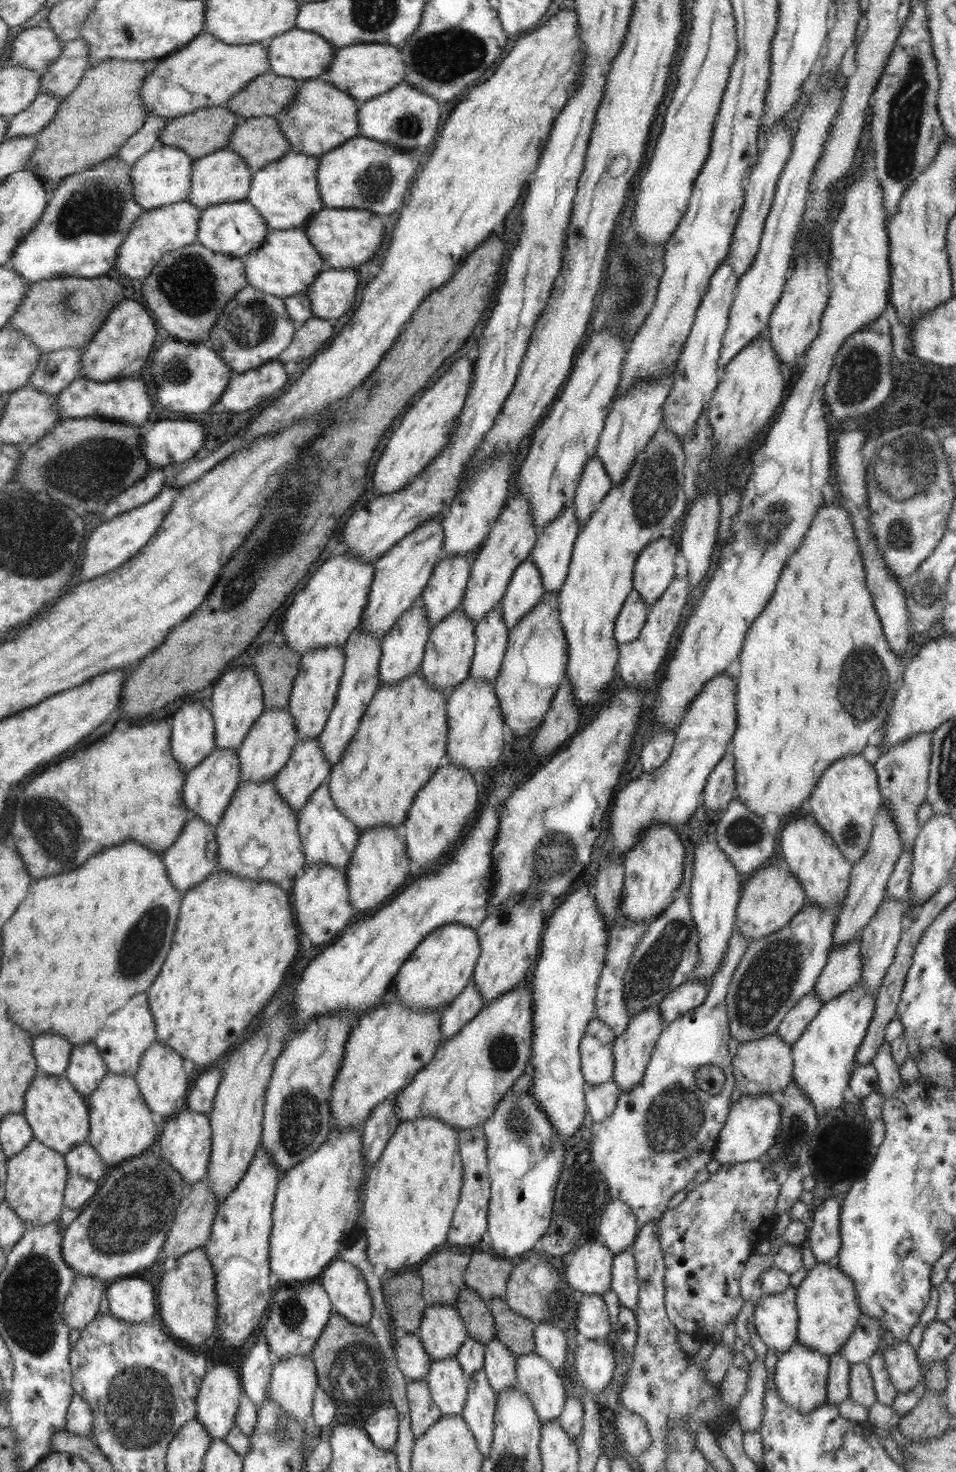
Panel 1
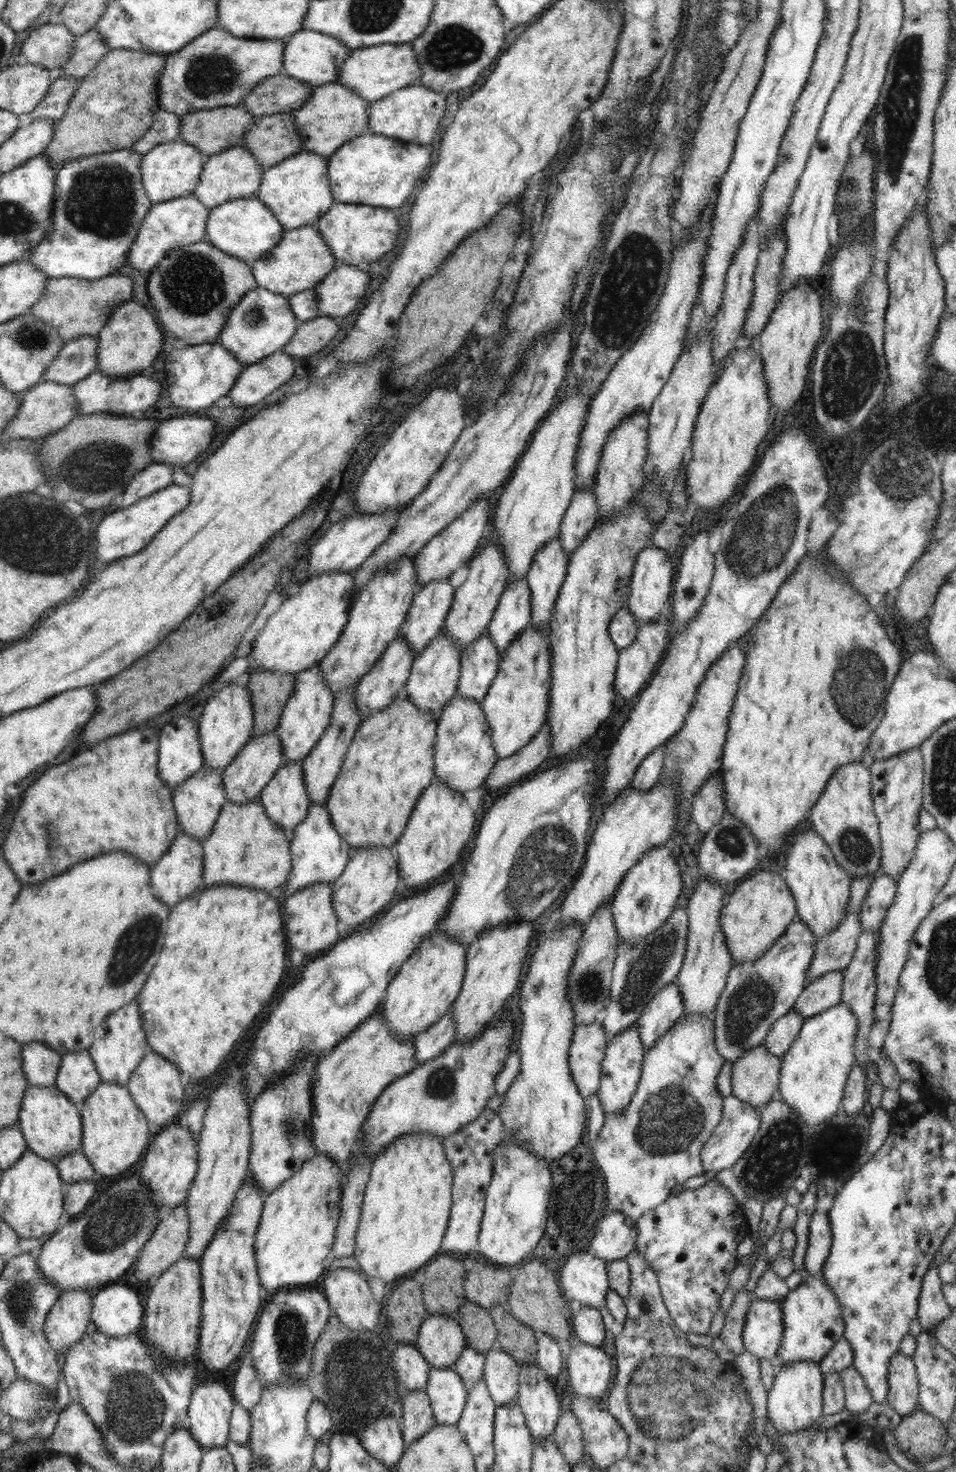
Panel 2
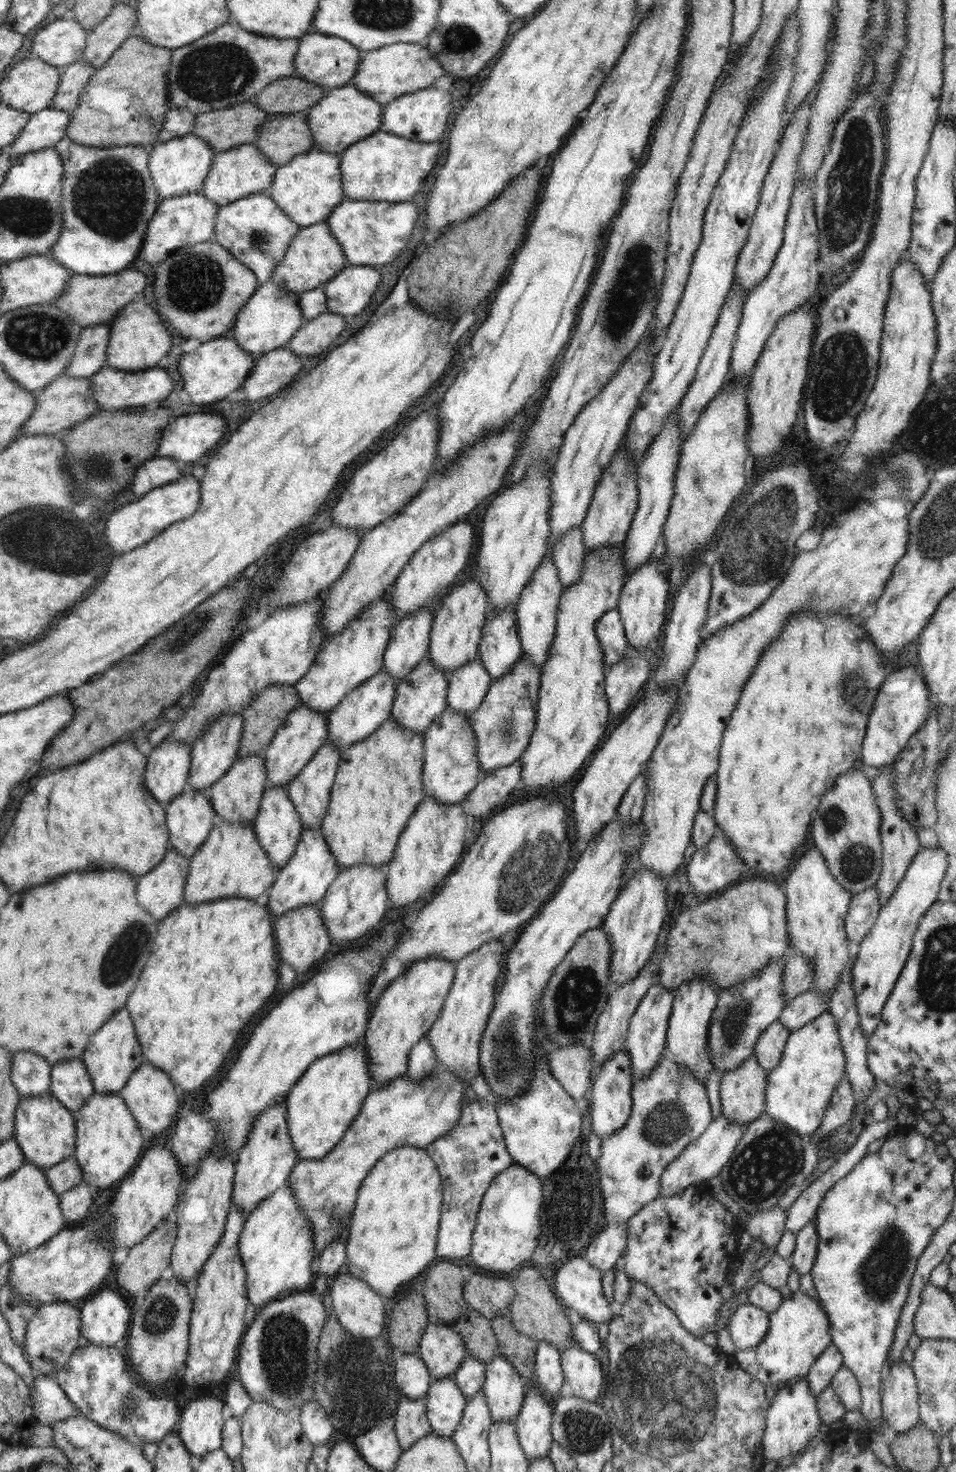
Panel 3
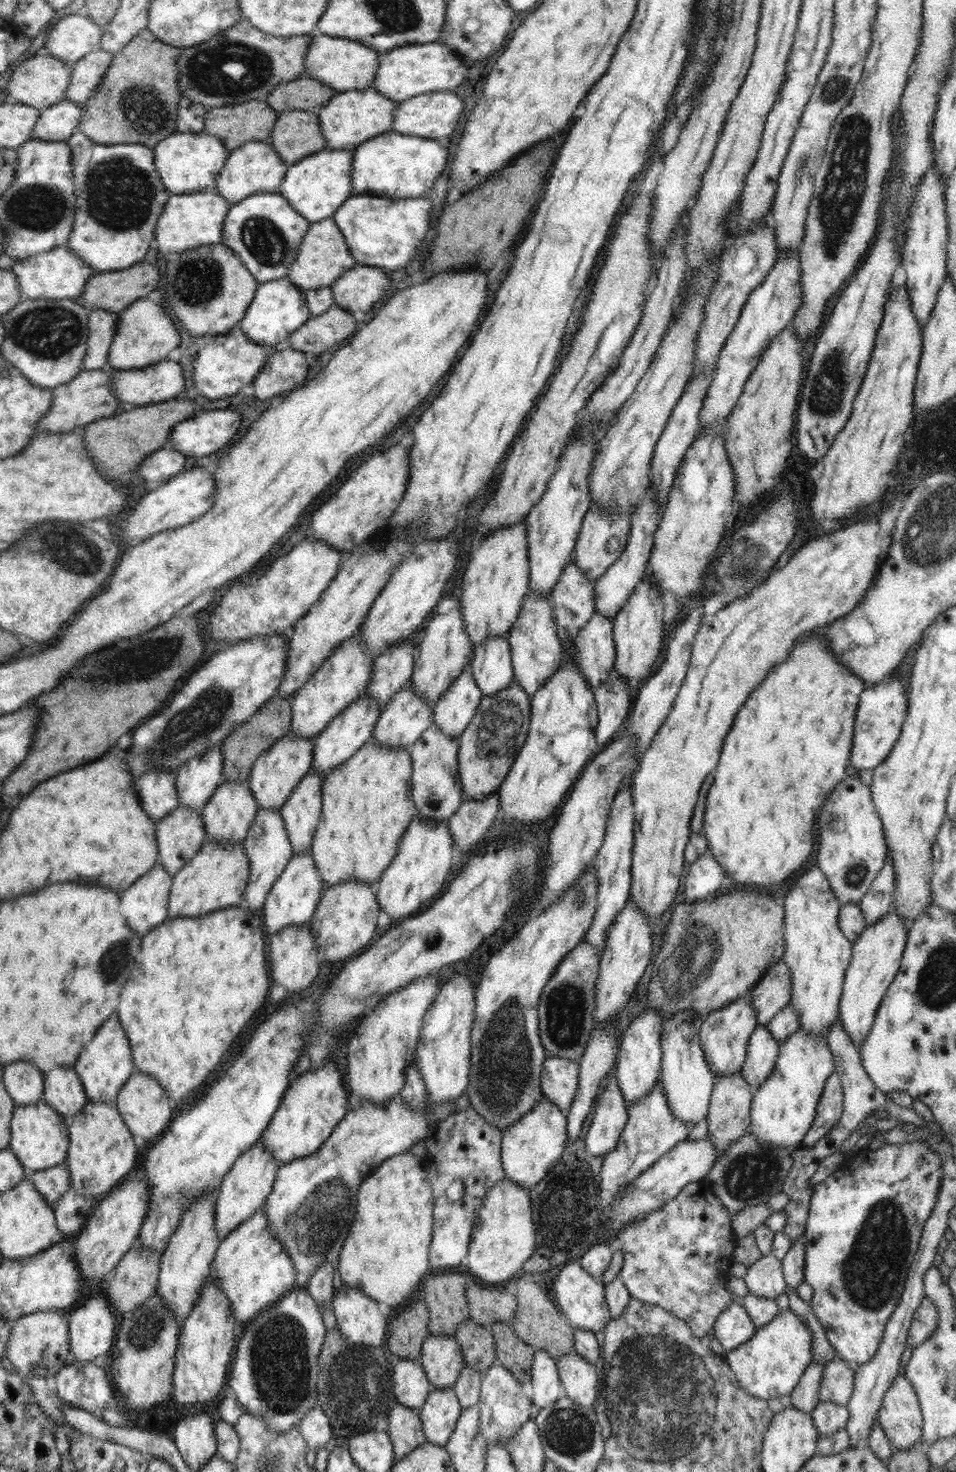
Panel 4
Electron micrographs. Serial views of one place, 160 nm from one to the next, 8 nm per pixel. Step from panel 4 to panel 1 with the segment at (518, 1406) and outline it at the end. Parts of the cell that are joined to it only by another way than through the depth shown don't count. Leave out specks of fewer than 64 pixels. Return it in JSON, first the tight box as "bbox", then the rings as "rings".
{"bbox":[483,1338,517,1394],"rings":[[[498,1338],[485,1345],[483,1371],[494,1393],[500,1394],[517,1383],[516,1359],[517,1356]]]}

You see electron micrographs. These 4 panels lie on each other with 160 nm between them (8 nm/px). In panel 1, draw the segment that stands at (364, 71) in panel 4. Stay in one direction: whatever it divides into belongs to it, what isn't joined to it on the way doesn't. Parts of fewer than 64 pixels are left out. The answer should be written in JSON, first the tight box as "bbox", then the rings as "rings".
{"bbox":[266,27,335,79],"rings":[[[294,27],[266,43],[270,72],[278,76],[298,79],[318,79],[324,74],[335,55],[335,48],[315,32]]]}

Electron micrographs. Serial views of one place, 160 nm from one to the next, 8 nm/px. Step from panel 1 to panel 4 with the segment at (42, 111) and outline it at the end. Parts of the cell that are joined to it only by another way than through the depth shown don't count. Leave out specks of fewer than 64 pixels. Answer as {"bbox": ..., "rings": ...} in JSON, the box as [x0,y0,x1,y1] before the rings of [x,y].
{"bbox":[67,49,113,106],"rings":[[[100,49],[77,60],[71,69],[71,81],[67,88],[67,100],[84,106],[101,83],[103,74],[113,62],[113,54]]]}

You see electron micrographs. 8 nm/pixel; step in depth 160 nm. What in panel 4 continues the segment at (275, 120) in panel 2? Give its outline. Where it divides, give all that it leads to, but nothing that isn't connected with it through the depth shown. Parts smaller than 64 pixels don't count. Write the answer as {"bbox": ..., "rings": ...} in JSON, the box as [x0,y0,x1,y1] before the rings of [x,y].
{"bbox":[270,110,327,165],"rings":[[[303,110],[277,113],[270,140],[285,165],[294,164],[327,146],[318,116]]]}

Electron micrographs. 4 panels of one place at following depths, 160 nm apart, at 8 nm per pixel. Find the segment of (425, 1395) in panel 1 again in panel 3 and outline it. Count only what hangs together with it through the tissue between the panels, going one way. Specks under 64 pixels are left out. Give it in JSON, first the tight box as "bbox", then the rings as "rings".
{"bbox":[393,1396,431,1451],"rings":[[[403,1396],[399,1400],[393,1419],[395,1433],[403,1451],[408,1450],[418,1439],[431,1433],[424,1398],[408,1399]]]}

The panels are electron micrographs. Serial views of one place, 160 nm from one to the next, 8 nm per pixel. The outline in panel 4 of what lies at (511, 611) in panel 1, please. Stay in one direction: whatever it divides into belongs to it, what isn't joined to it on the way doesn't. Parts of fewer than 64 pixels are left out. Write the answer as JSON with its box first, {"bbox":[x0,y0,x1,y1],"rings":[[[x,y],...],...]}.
{"bbox":[468,636,513,695],"rings":[[[491,636],[473,652],[468,666],[483,695],[494,695],[513,682],[513,664],[507,637]]]}

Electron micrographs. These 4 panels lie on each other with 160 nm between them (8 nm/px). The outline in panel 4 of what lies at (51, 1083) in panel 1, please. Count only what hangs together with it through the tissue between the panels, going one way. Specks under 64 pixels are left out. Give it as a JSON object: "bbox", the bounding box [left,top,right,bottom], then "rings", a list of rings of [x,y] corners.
{"bbox":[9,1099,69,1172],"rings":[[[40,1099],[36,1104],[16,1105],[11,1119],[9,1147],[27,1172],[46,1170],[64,1164],[69,1147],[69,1130],[61,1114]]]}

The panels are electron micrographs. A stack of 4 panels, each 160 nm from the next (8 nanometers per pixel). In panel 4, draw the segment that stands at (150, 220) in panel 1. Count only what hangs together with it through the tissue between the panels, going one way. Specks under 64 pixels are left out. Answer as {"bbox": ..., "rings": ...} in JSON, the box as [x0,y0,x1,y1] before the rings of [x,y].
{"bbox":[154,189,229,259],"rings":[[[214,189],[194,194],[169,195],[154,233],[156,247],[164,256],[162,259],[198,246],[220,243],[229,205]]]}

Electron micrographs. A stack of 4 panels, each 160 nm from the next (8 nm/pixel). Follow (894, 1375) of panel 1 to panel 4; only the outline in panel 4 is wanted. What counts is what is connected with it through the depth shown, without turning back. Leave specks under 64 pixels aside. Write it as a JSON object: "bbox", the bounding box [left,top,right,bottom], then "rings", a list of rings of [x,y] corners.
{"bbox":[877,1374,923,1450],"rings":[[[898,1374],[886,1391],[878,1411],[877,1422],[888,1440],[897,1448],[905,1450],[922,1441],[923,1414],[910,1382]]]}

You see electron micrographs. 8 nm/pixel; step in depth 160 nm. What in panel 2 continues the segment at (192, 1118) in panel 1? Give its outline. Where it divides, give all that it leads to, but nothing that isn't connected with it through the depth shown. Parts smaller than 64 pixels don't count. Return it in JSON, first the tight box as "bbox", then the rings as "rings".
{"bbox":[140,1121,198,1212],"rings":[[[180,1121],[178,1126],[170,1126],[152,1138],[143,1154],[144,1162],[140,1178],[151,1190],[151,1196],[160,1208],[160,1212],[169,1211],[177,1205],[184,1204],[190,1185],[198,1170],[198,1138]]]}

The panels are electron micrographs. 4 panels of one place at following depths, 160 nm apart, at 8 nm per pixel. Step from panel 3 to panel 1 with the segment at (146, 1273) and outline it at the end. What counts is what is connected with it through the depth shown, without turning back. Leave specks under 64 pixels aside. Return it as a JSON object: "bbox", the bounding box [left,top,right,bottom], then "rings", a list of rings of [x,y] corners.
{"bbox":[159,1177,219,1263],"rings":[[[207,1177],[191,1185],[187,1189],[184,1198],[180,1201],[176,1216],[174,1217],[173,1227],[168,1231],[162,1247],[163,1256],[159,1259],[167,1260],[171,1263],[178,1257],[184,1256],[198,1247],[205,1246],[209,1240],[219,1204],[219,1199],[207,1185]]]}

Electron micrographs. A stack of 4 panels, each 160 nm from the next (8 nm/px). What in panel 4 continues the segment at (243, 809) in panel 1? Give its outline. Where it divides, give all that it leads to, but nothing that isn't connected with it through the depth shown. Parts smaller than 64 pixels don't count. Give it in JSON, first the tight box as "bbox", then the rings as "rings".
{"bbox":[167,843,250,918],"rings":[[[208,843],[175,874],[168,901],[167,918],[202,917],[229,907],[241,906],[250,874],[243,843]]]}

